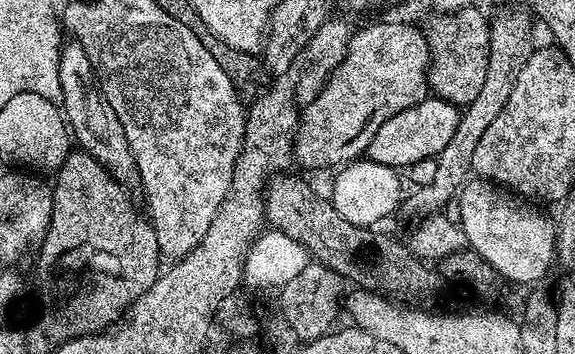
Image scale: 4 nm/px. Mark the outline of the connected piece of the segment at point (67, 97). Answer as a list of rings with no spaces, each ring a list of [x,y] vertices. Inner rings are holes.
[[[68,41],[61,46],[58,76],[61,77],[63,116],[79,150],[90,153],[110,172],[135,172],[136,162],[130,149],[130,141],[126,141],[126,129],[122,129],[118,113],[110,109],[106,97],[100,92],[100,82],[96,79],[94,65],[90,65],[90,57],[86,57],[86,49],[82,49],[80,43]]]

